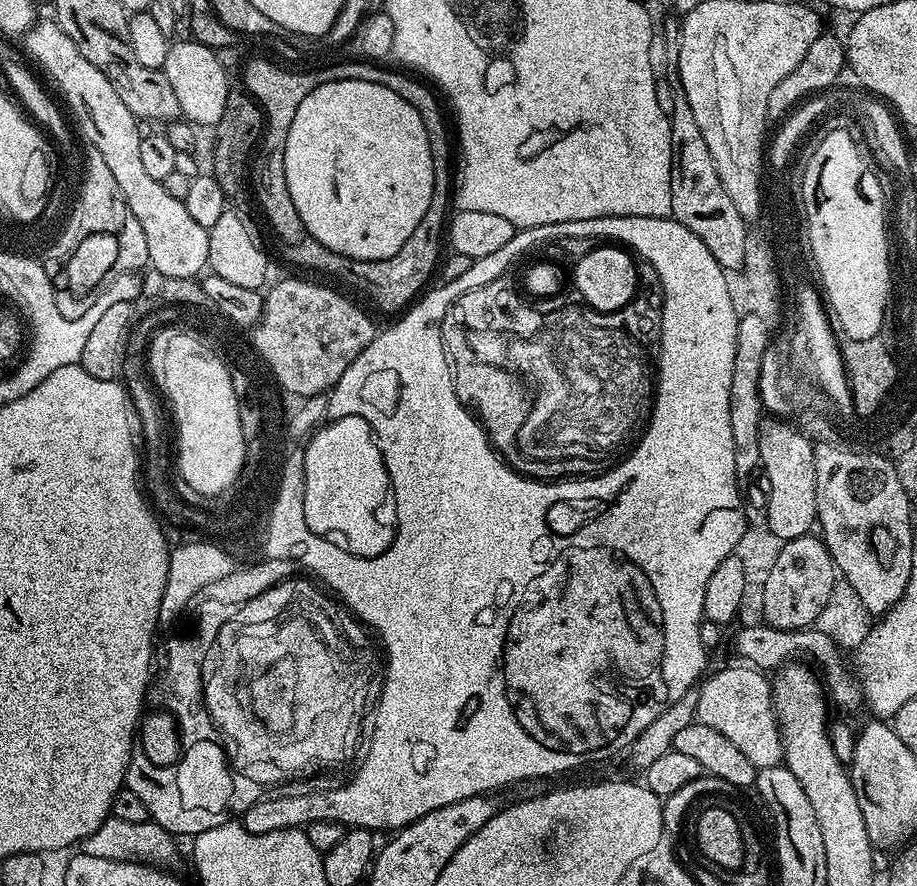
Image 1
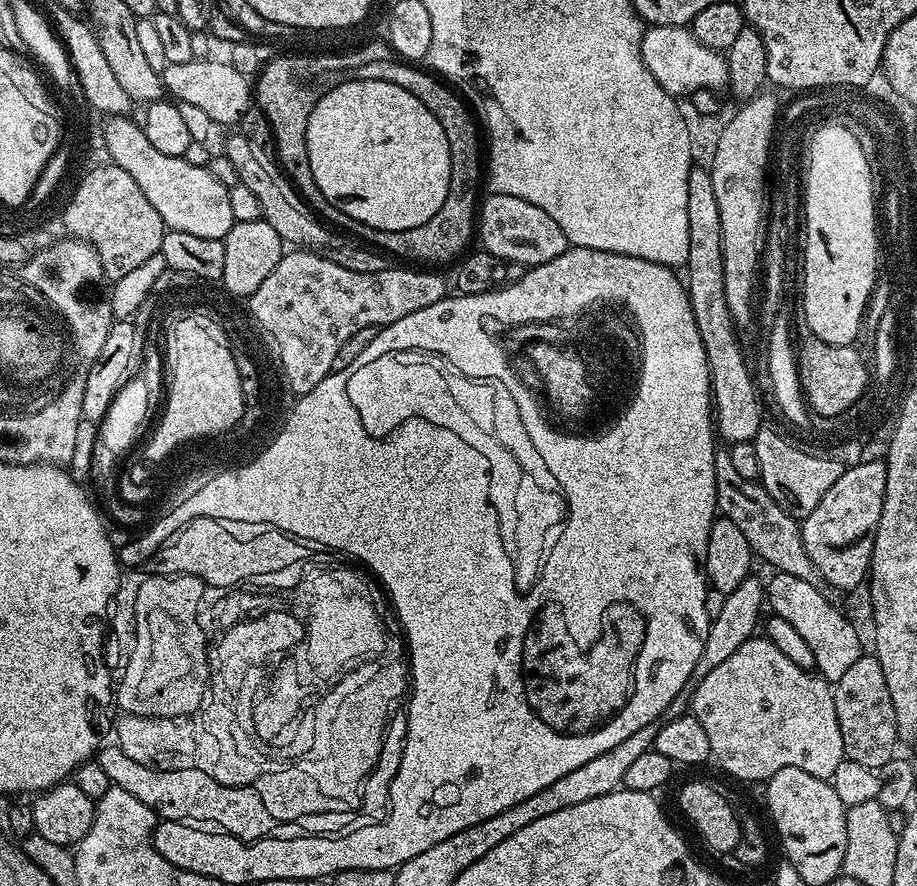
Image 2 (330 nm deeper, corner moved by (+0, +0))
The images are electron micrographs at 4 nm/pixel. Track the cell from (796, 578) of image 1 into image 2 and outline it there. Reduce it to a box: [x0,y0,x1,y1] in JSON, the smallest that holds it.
[800,459,887,592]

